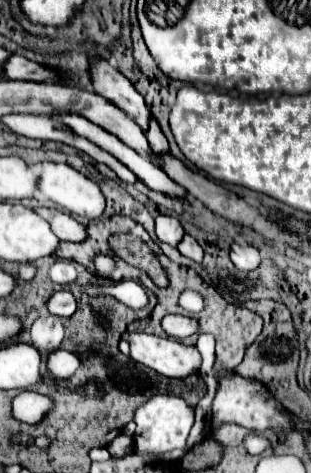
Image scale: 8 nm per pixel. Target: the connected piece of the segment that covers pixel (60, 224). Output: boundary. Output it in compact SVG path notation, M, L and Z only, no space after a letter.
M36 207L34 213L44 217L54 235L62 241L82 241L86 237L86 229L82 223L78 223L70 213L62 213L58 209L46 209L46 207Z

